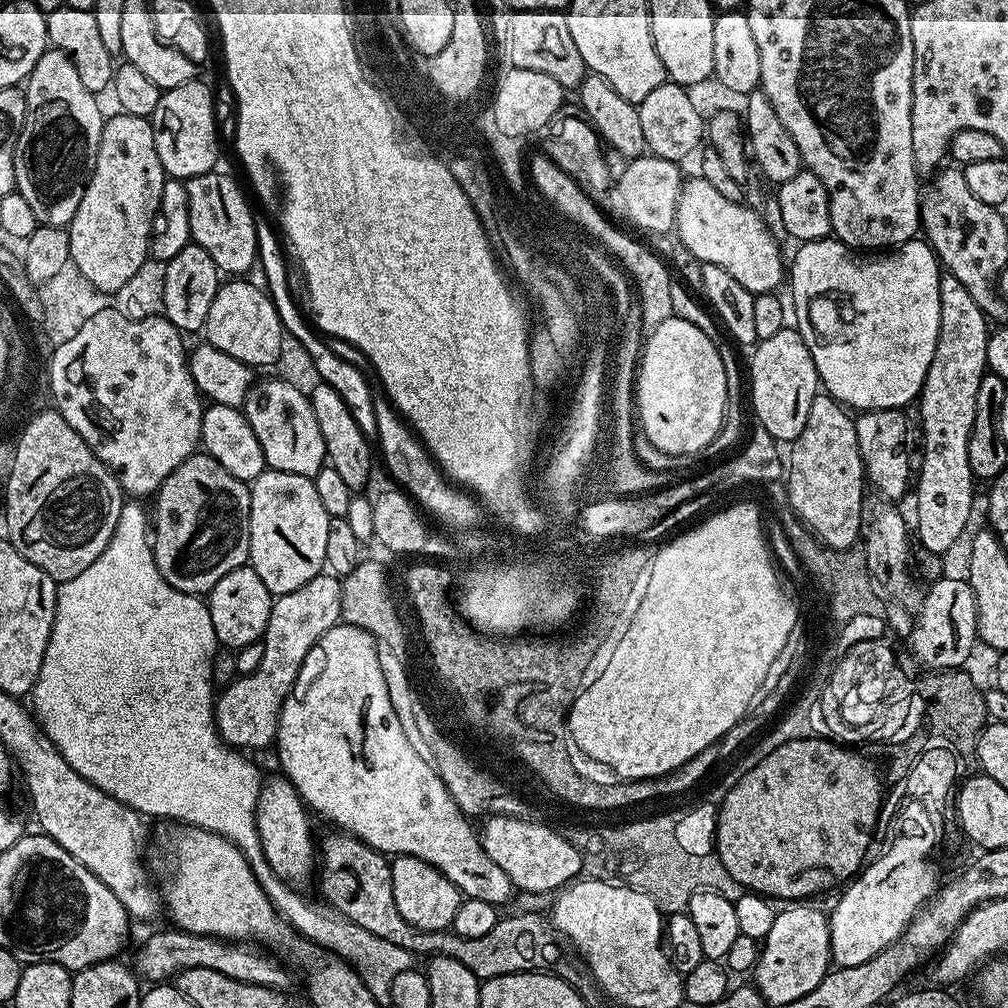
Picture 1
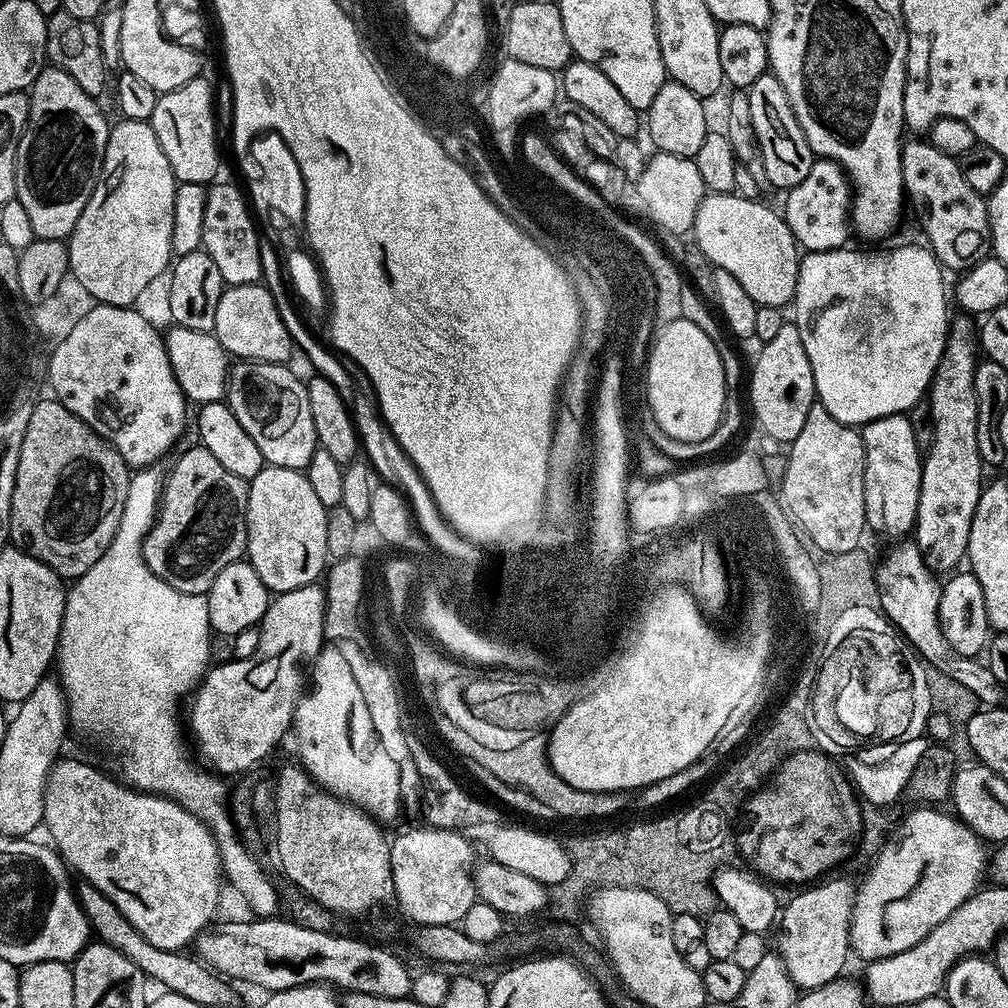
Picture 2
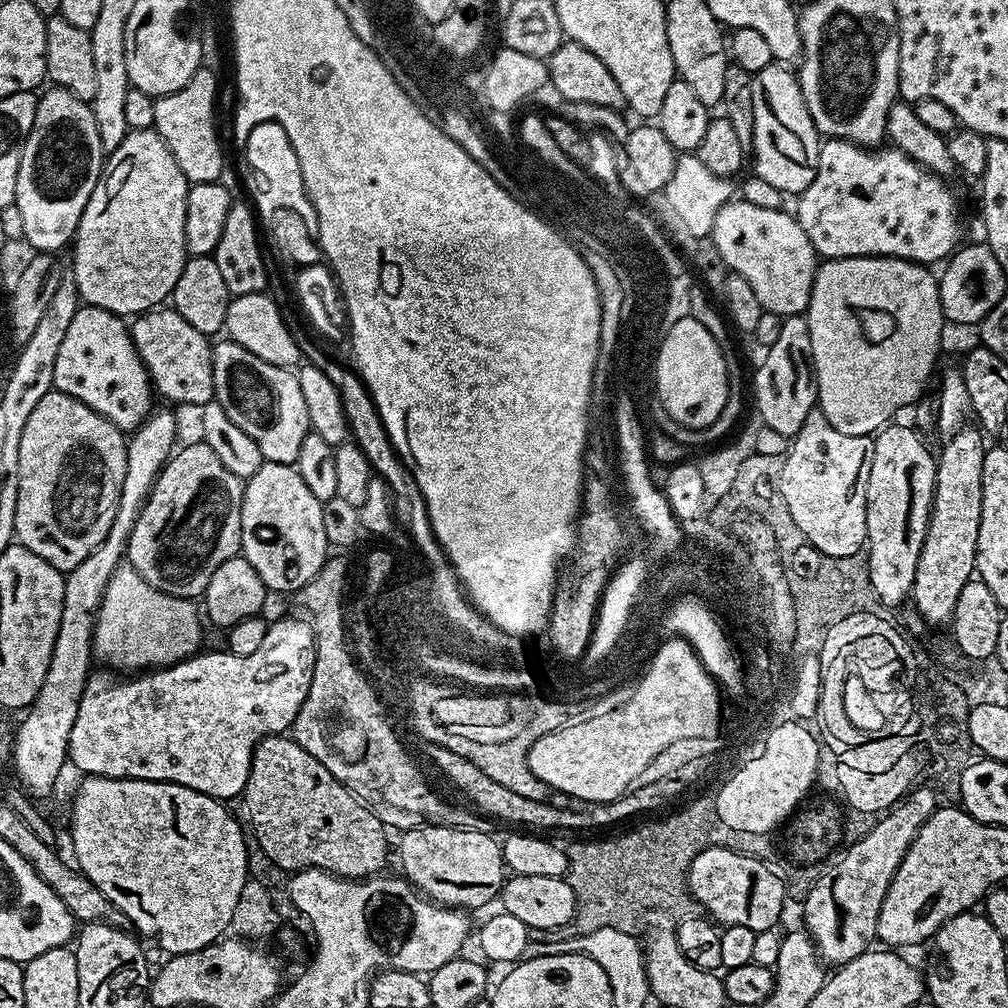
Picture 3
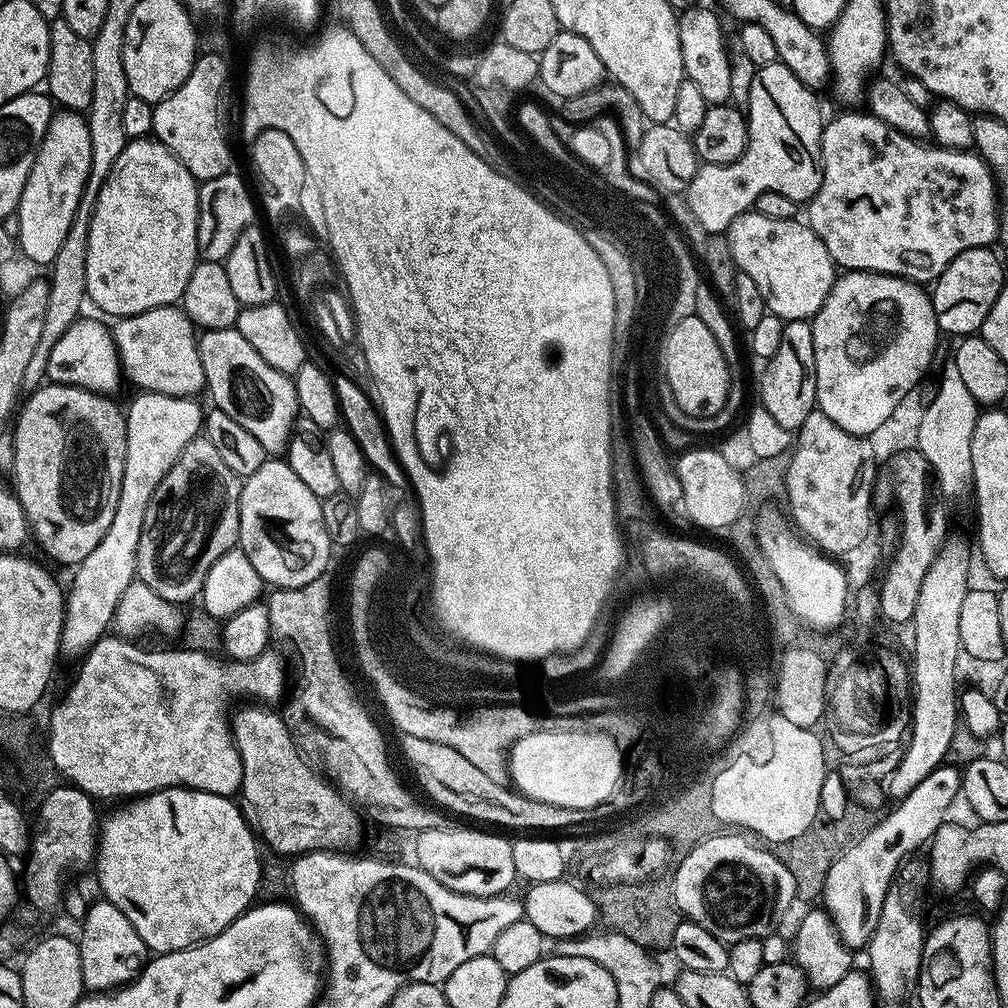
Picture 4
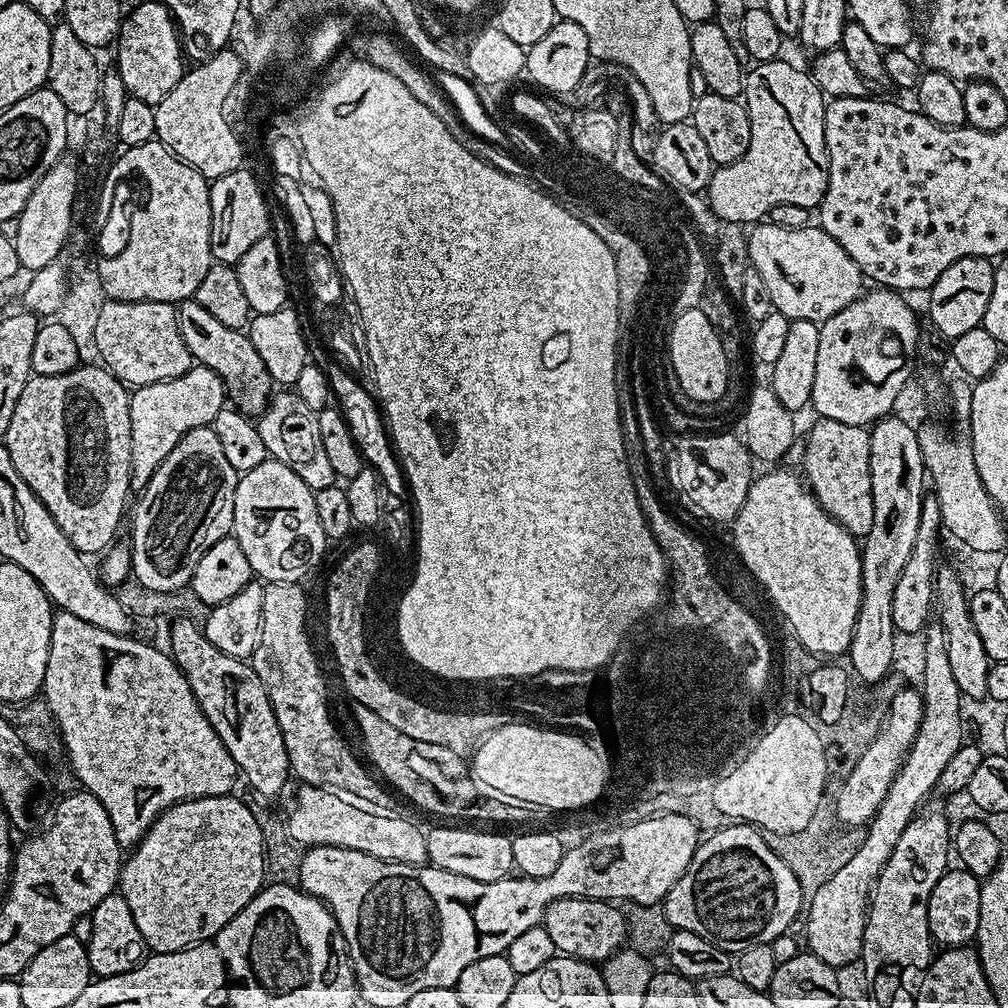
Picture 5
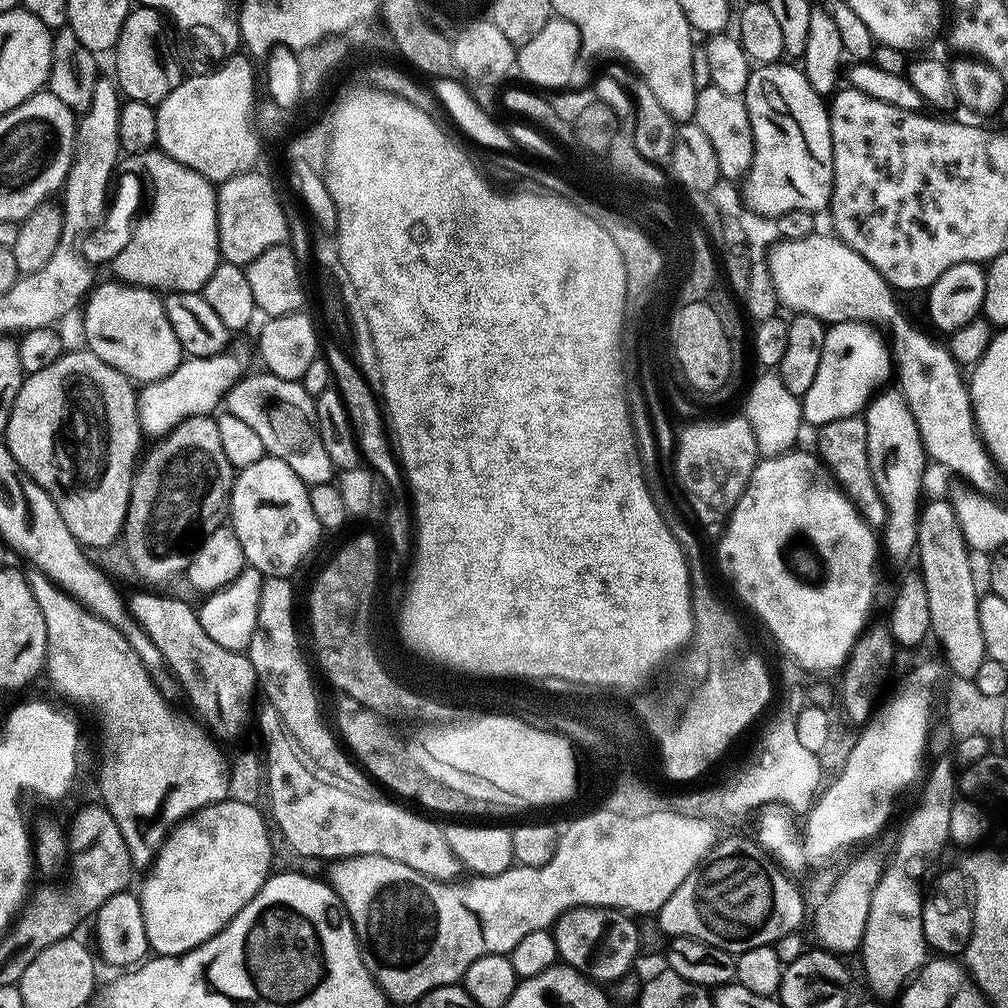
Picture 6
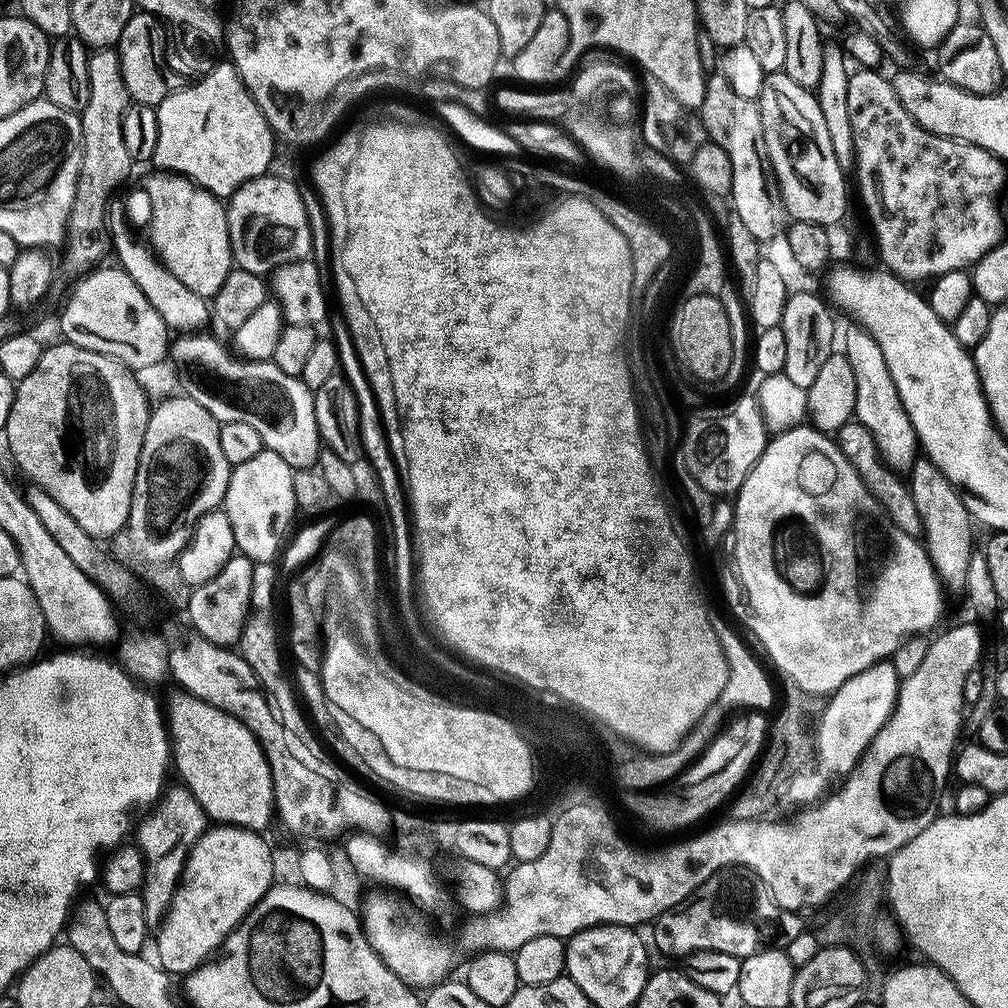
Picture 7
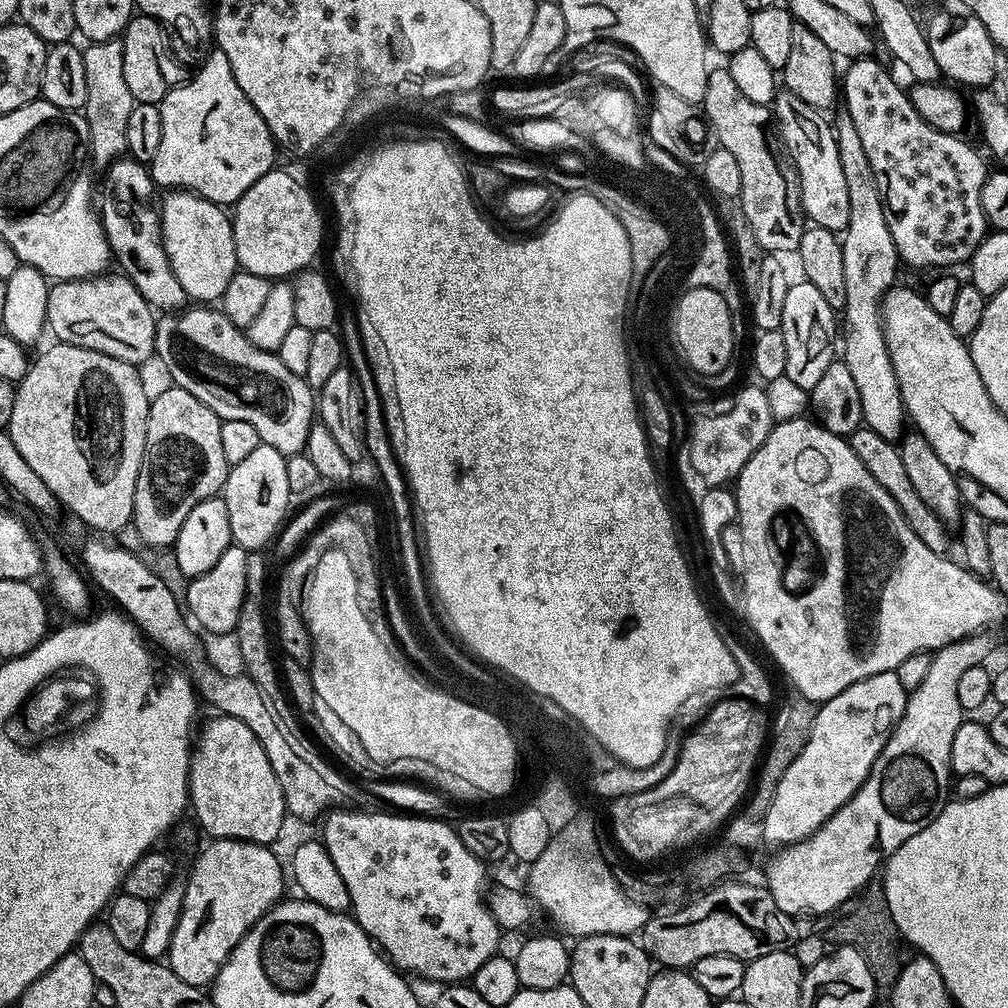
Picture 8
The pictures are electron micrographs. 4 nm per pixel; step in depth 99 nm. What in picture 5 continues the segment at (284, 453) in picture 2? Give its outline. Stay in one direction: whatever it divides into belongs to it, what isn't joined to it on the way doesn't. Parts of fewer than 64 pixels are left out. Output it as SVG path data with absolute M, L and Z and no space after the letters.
M194 298L180 301L178 319L182 342L186 342L193 361L197 365L214 370L214 374L222 378L231 407L249 418L263 412L274 395L274 381L262 358L258 358L258 350L254 350L247 335L241 329L222 326L222 322L218 322L214 314L202 310L202 306L198 306Z

